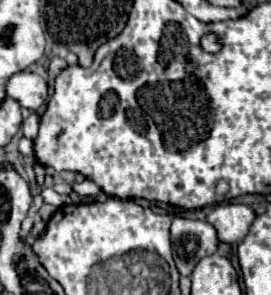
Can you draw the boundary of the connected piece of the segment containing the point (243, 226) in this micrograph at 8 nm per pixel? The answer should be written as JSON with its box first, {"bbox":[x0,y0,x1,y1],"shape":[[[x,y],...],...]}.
{"bbox":[207,204,255,244],"shape":[[[219,204],[207,216],[207,222],[217,228],[219,240],[229,244],[241,242],[247,236],[253,220],[255,212],[245,204]]]}

